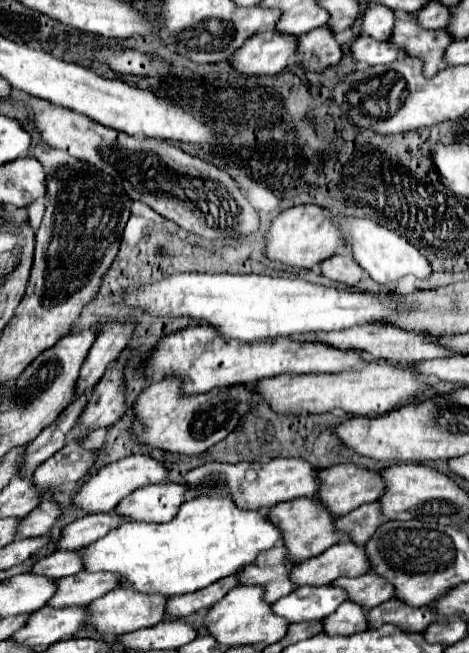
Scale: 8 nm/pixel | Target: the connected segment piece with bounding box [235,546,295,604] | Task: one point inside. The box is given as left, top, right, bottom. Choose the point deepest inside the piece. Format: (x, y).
(270, 570)

